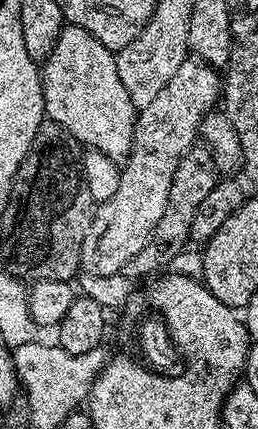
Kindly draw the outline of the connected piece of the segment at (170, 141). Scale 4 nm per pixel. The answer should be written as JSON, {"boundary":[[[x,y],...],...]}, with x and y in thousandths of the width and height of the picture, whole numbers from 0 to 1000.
{"boundary":[[[729,133],[709,140],[686,170],[671,170],[671,179],[655,179],[655,198],[640,198],[640,207],[624,207],[624,217],[609,217],[609,226],[593,226],[593,235],[578,235],[578,245],[562,245],[527,266],[523,317],[508,357],[461,401],[469,431],[453,431],[453,450],[438,450],[438,459],[422,459],[422,469],[372,480],[368,503],[345,524],[345,543],[329,543],[329,562],[314,571],[306,620],[333,639],[376,646],[457,641],[504,604],[531,599],[531,590],[547,590],[547,580],[562,580],[593,534],[609,534],[609,515],[624,515],[647,485],[655,431],[671,431],[671,403],[686,403],[686,385],[702,375],[702,366],[717,366],[733,345],[760,340],[764,326],[775,322],[771,284],[826,256],[853,231],[853,168],[791,147],[783,138]]]}

